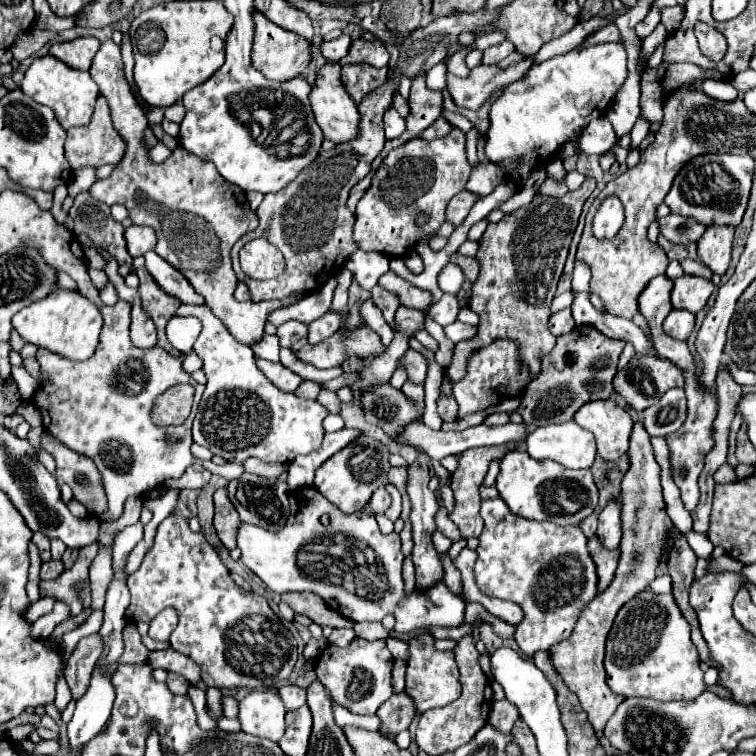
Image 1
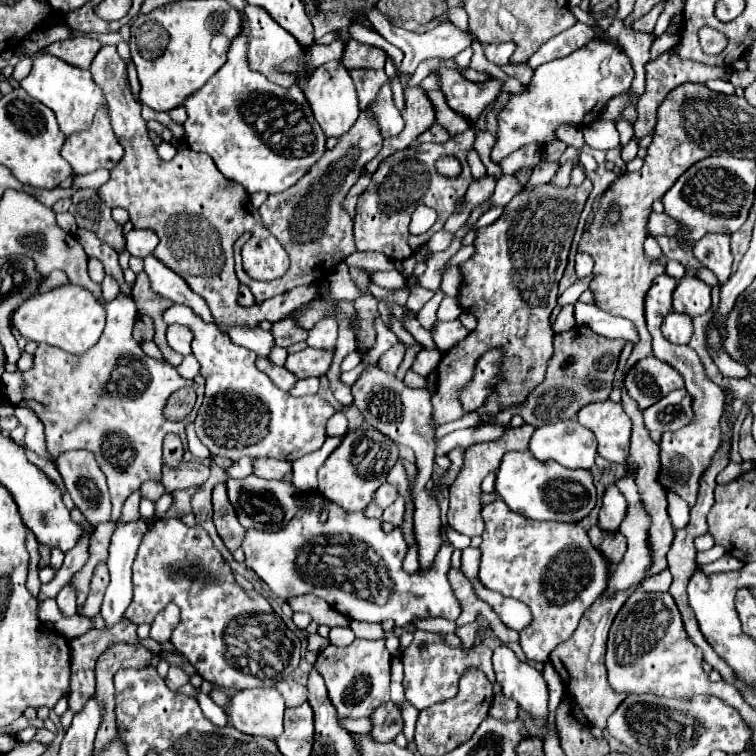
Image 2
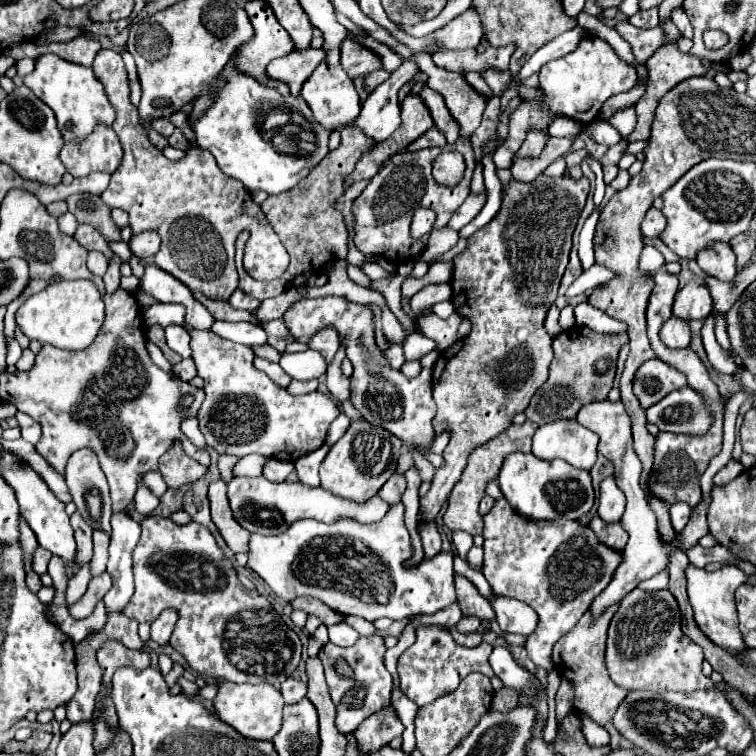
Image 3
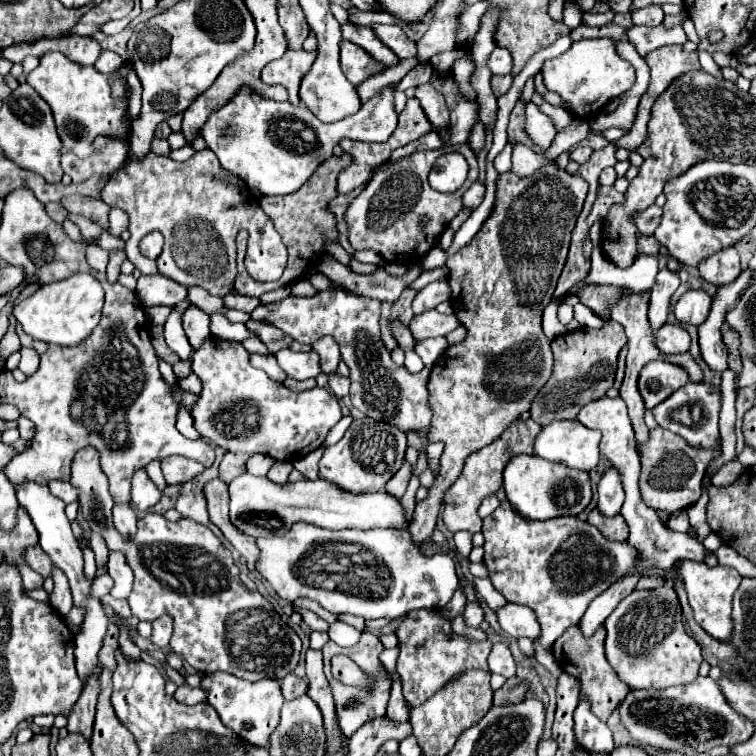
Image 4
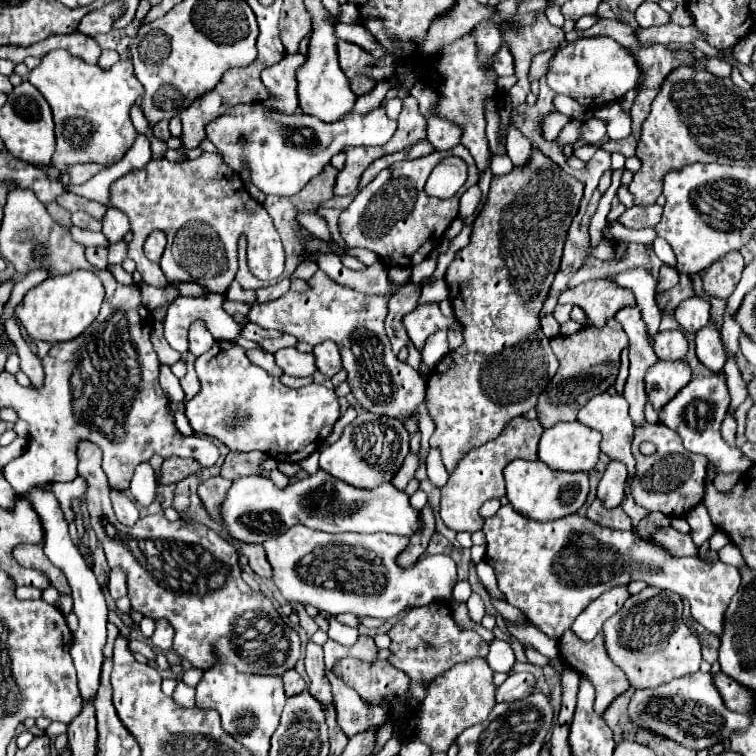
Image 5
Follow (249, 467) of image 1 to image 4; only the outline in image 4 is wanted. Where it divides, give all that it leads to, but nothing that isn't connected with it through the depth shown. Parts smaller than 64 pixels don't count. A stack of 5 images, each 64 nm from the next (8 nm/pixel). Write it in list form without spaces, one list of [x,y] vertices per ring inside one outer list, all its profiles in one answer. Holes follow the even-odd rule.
[[[276,462],[276,464],[270,468],[268,478],[270,478],[272,482],[276,482],[276,484],[286,484],[290,470],[292,470],[292,464],[288,464],[288,462]]]

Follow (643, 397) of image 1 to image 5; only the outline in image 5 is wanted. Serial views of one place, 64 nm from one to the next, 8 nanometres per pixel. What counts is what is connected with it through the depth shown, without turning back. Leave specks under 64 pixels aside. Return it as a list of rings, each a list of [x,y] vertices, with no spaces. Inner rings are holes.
[[[656,362],[646,374],[646,394],[656,410],[664,408],[690,382],[690,366],[686,362]]]

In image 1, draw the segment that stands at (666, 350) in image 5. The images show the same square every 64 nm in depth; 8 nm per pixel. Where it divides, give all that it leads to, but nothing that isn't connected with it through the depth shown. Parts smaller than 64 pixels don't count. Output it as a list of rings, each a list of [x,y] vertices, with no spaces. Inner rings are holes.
[[[672,310],[664,320],[664,332],[676,340],[688,340],[694,330],[694,314],[688,310]]]

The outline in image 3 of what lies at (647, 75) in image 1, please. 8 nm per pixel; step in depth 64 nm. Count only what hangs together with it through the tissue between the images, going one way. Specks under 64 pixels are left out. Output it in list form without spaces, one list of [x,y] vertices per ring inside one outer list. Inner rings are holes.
[[[664,44],[662,48],[658,48],[650,58],[648,58],[648,86],[646,86],[646,92],[644,96],[638,100],[636,104],[636,114],[638,114],[638,124],[634,128],[634,132],[626,138],[626,142],[636,142],[636,140],[648,140],[650,138],[650,126],[652,126],[652,120],[654,120],[654,112],[656,112],[656,106],[660,102],[660,98],[672,88],[676,86],[678,82],[686,80],[686,78],[692,78],[692,76],[706,76],[708,70],[700,64],[700,60],[692,54],[682,54],[678,50],[676,44]]]

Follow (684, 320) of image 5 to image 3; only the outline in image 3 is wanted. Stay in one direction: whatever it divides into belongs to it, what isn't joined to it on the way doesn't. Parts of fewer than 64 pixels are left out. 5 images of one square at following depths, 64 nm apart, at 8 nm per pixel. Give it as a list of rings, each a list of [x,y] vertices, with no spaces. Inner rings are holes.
[[[690,282],[684,286],[674,300],[674,316],[682,320],[704,320],[712,310],[712,298],[704,284]]]

